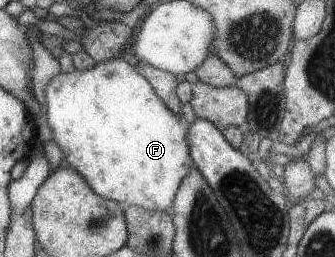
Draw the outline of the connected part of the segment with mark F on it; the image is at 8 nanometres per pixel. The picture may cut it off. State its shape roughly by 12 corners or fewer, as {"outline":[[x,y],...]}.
{"outline":[[120,57],[58,73],[44,136],[104,199],[170,210],[188,124]]}

